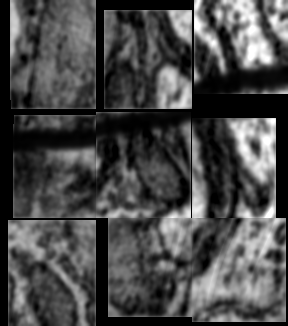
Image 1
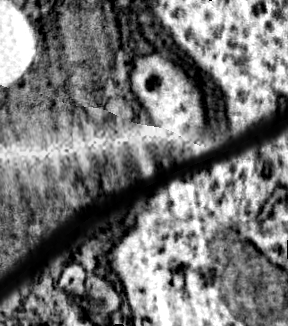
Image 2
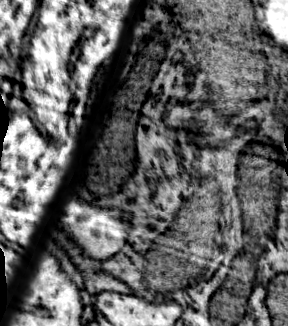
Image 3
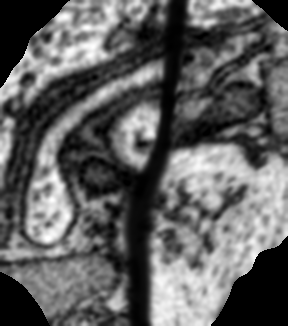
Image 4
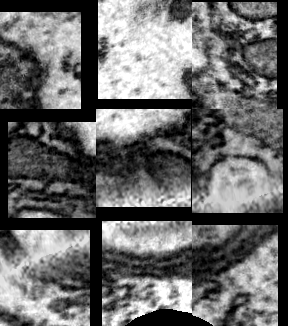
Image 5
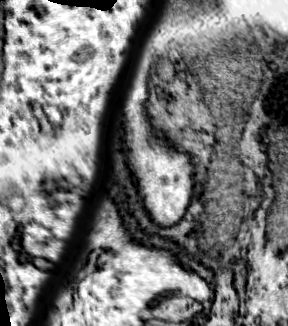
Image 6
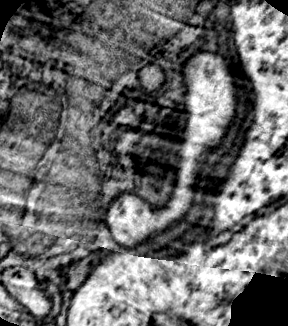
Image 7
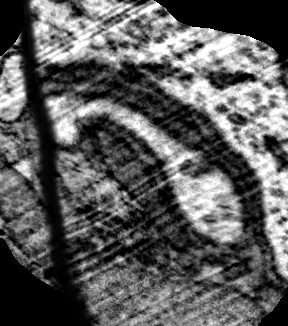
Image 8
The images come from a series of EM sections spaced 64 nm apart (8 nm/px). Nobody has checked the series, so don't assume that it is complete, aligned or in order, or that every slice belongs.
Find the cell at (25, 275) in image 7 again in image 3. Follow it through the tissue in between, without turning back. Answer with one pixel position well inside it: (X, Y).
(127, 313)

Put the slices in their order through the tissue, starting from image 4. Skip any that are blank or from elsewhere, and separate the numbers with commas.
4, 5, 1, 3, 8, 7, 2, 6

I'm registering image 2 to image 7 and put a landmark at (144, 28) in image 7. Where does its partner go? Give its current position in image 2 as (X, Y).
(88, 67)

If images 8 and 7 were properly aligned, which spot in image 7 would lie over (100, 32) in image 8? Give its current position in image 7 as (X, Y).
(167, 291)

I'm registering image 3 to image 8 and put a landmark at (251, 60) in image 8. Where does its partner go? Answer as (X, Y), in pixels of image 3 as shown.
(24, 142)

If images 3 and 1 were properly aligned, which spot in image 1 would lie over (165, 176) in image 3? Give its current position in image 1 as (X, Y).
(103, 169)

